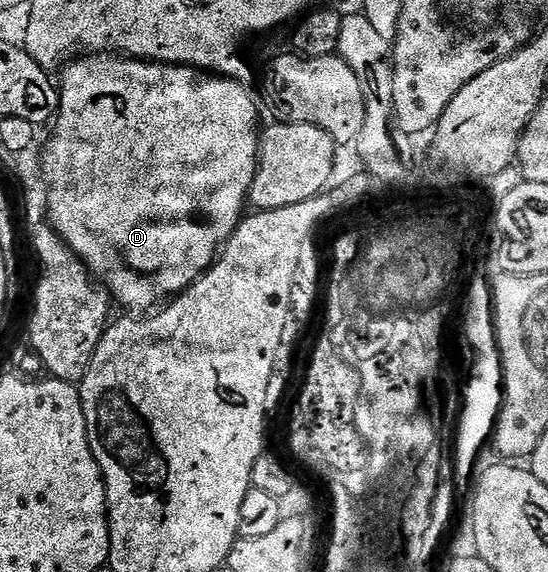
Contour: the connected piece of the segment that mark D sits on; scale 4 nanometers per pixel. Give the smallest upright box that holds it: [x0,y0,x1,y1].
[40,52,260,312]

